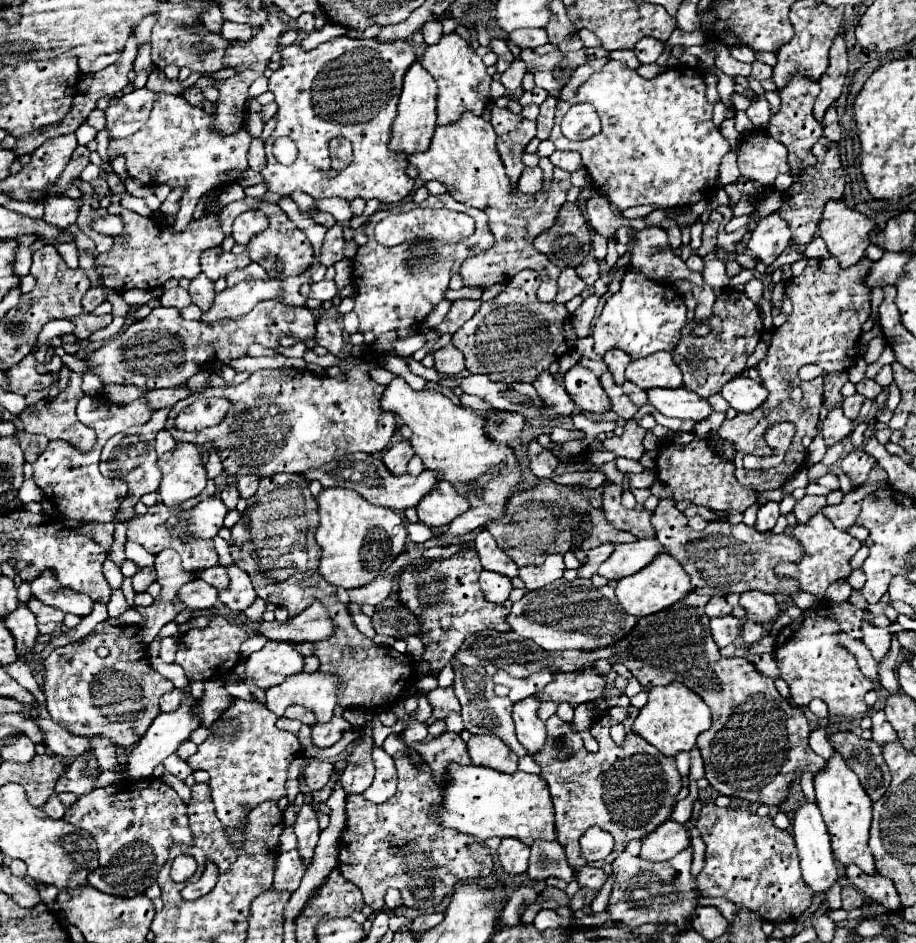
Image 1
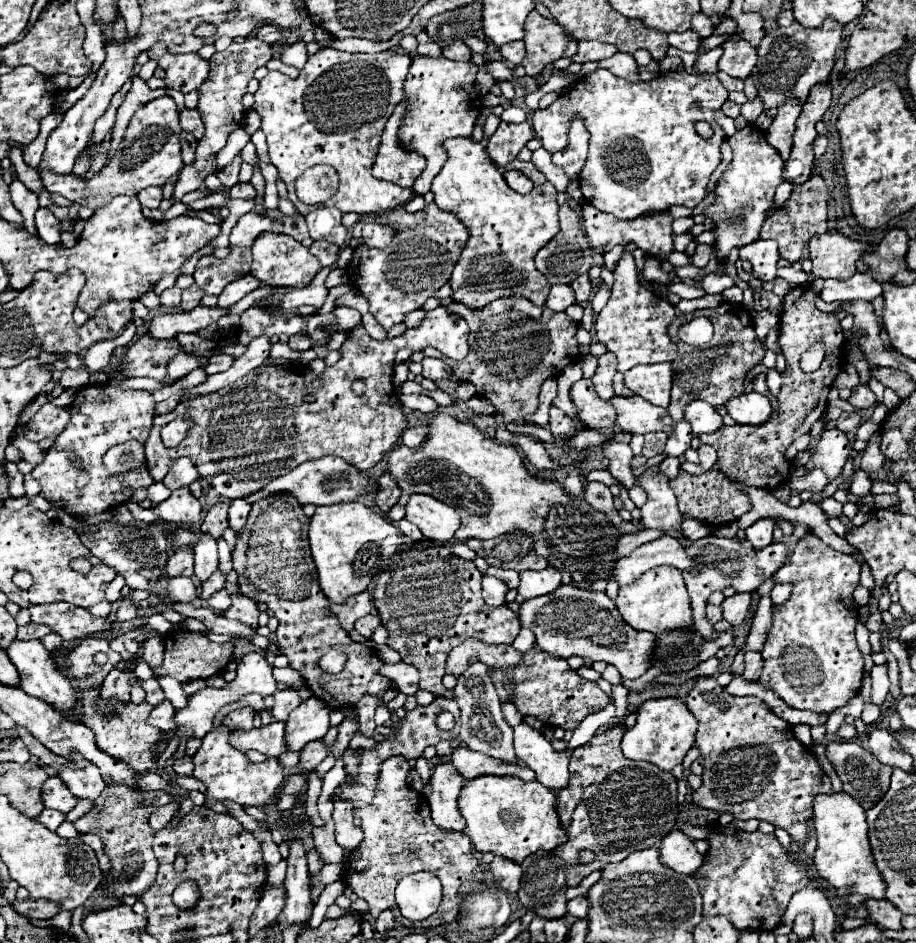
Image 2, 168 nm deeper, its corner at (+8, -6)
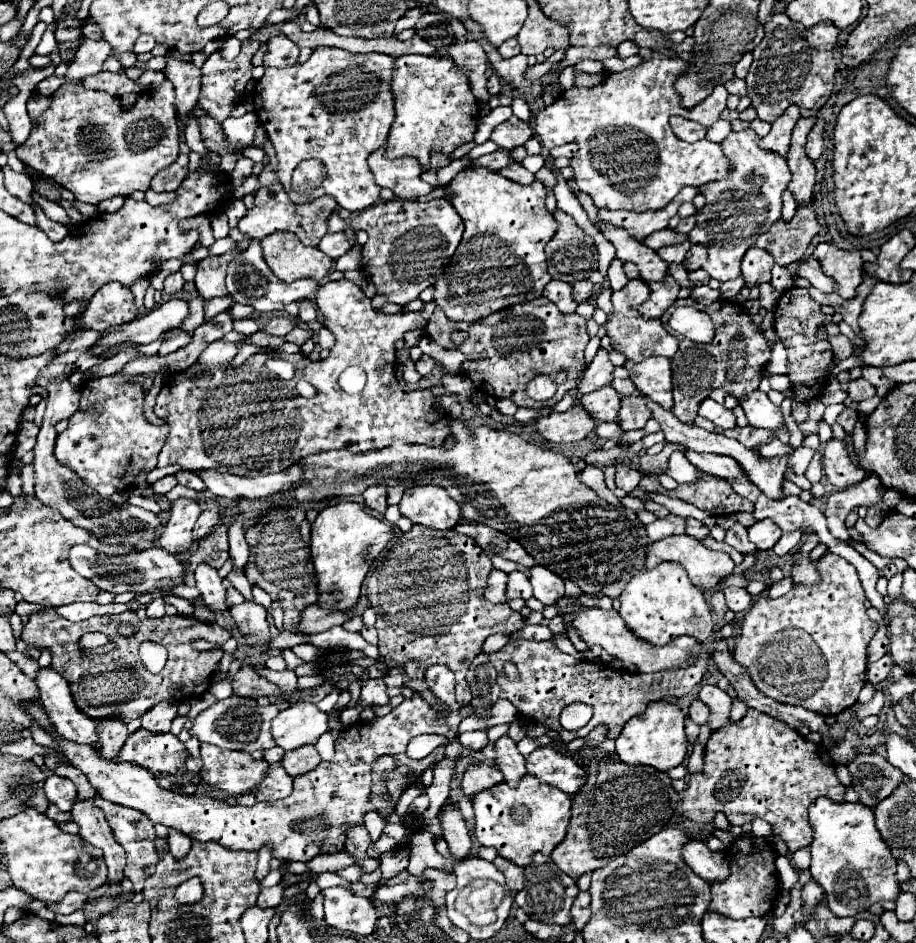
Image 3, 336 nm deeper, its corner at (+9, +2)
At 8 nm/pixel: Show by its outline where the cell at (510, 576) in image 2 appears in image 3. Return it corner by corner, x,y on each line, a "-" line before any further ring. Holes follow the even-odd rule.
511,572
509,574
509,584
507,584
507,596
509,596
509,600
513,600
513,598
523,598
523,600
531,598
533,588
529,584
529,578
521,572

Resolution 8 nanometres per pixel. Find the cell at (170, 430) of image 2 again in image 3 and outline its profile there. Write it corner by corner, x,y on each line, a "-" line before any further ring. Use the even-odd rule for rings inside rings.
123,374
85,382
81,410
69,418
67,430
57,436
55,458
73,468
103,498
131,488
137,474
157,466
157,454
169,434
169,426
149,424
143,416
143,388
123,382

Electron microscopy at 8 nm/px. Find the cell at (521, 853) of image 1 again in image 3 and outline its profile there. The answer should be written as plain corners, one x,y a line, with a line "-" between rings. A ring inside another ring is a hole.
497,856
497,858
493,860
493,864
495,864
503,874
505,874
511,892
519,892
519,890
523,888
525,876
523,876
523,868
521,868
521,866
517,866
517,864
513,864
513,862
501,858
501,856

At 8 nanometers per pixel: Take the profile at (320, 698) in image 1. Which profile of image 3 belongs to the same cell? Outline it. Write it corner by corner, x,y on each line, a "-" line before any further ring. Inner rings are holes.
297,702
285,710
281,710
275,718
273,718
273,738
275,738
275,744
281,746
283,750
295,750
295,748
301,748
305,744
317,744
319,736
323,732
327,732
327,714
321,712
315,704
311,702

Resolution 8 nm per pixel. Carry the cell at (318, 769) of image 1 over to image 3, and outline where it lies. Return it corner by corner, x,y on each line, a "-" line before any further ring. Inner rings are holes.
281,764
269,766
265,780
261,780
261,786
257,786
255,798
257,802
275,802
279,798
287,798
291,794
291,784
293,778
285,772

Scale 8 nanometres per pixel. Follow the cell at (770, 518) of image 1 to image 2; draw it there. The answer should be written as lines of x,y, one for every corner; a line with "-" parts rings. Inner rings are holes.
760,518
754,522
750,528
746,528
746,538
754,548
764,548
772,542
772,530
774,530
774,520
772,518

